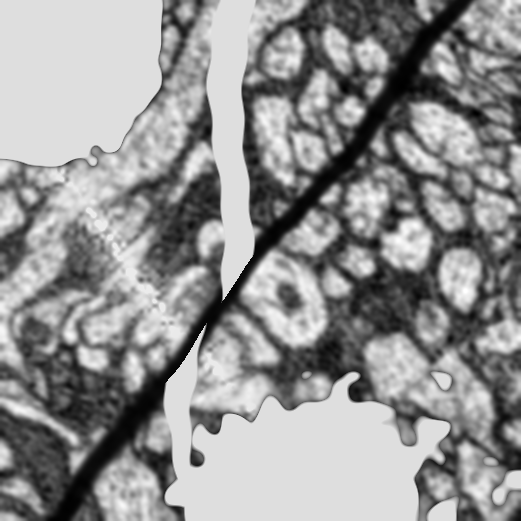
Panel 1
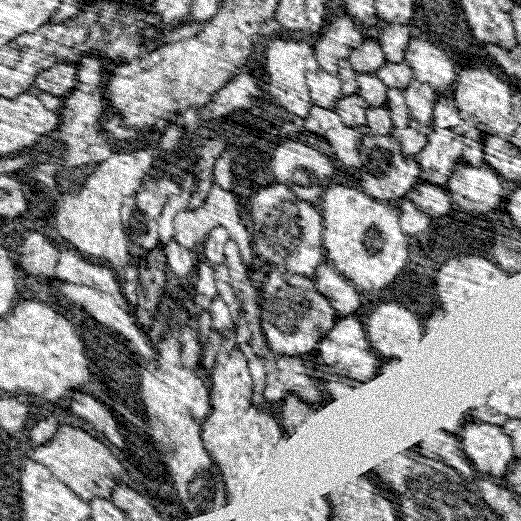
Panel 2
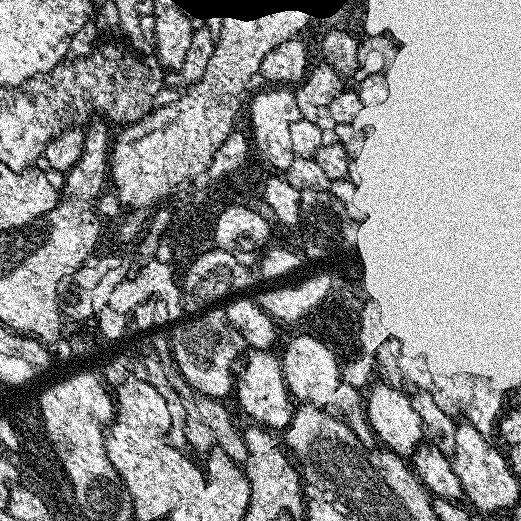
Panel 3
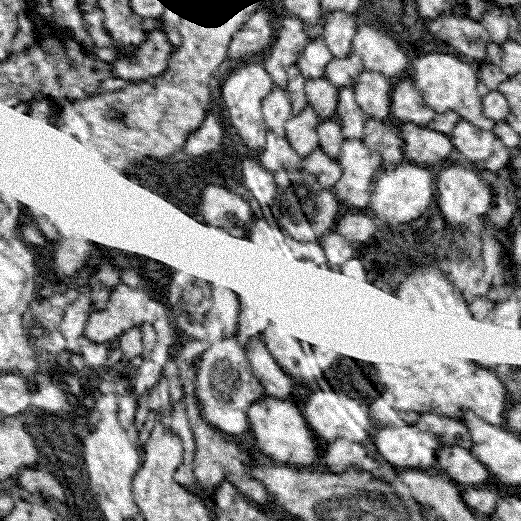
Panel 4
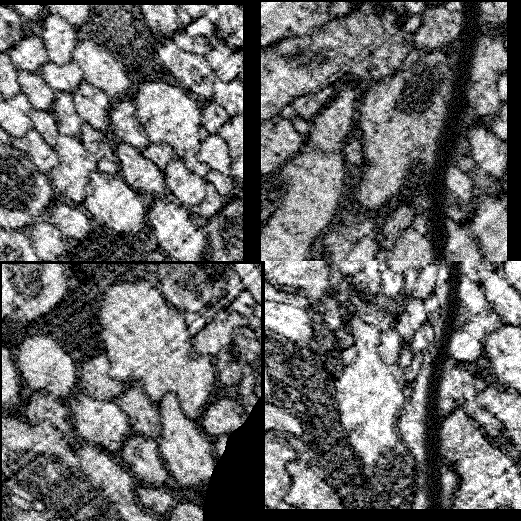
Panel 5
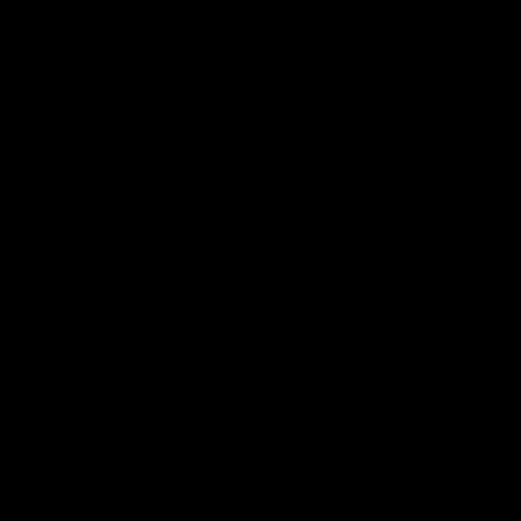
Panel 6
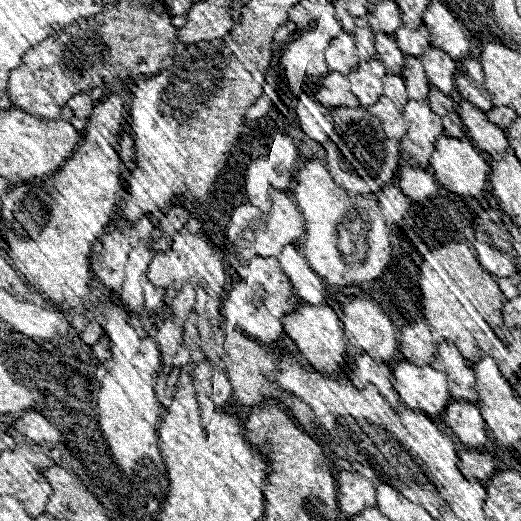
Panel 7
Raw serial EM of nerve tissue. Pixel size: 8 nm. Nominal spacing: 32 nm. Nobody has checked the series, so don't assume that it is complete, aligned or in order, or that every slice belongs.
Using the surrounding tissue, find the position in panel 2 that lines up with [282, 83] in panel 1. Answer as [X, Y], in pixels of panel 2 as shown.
[300, 34]

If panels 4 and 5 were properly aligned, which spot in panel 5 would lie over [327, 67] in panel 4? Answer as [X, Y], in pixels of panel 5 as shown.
[44, 69]

